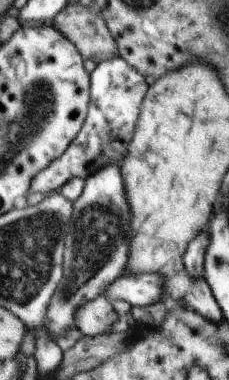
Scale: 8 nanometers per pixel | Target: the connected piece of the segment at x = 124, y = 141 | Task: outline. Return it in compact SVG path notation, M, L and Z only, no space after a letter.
M118 55L97 64L91 73L90 109L83 128L75 137L74 143L56 160L56 165L43 169L44 173L36 177L32 193L47 195L58 192L72 177L86 179L108 165L121 163L130 151L131 139L140 115L140 105L149 87L150 81L135 66L128 65L128 62Z

